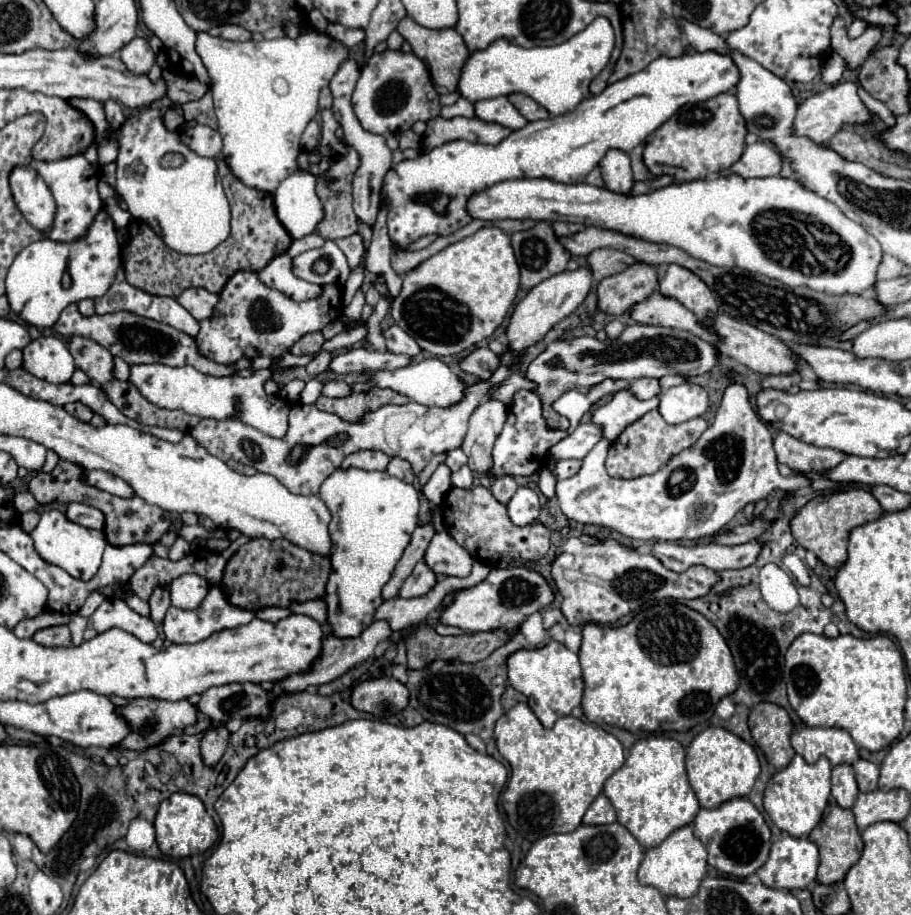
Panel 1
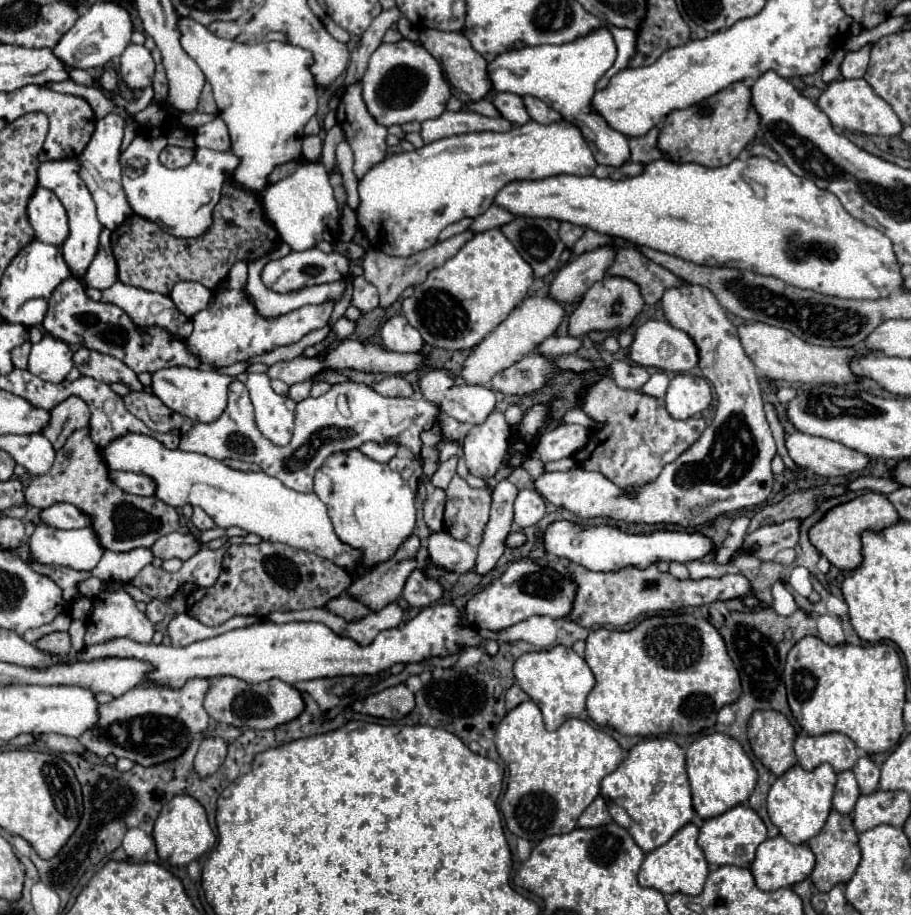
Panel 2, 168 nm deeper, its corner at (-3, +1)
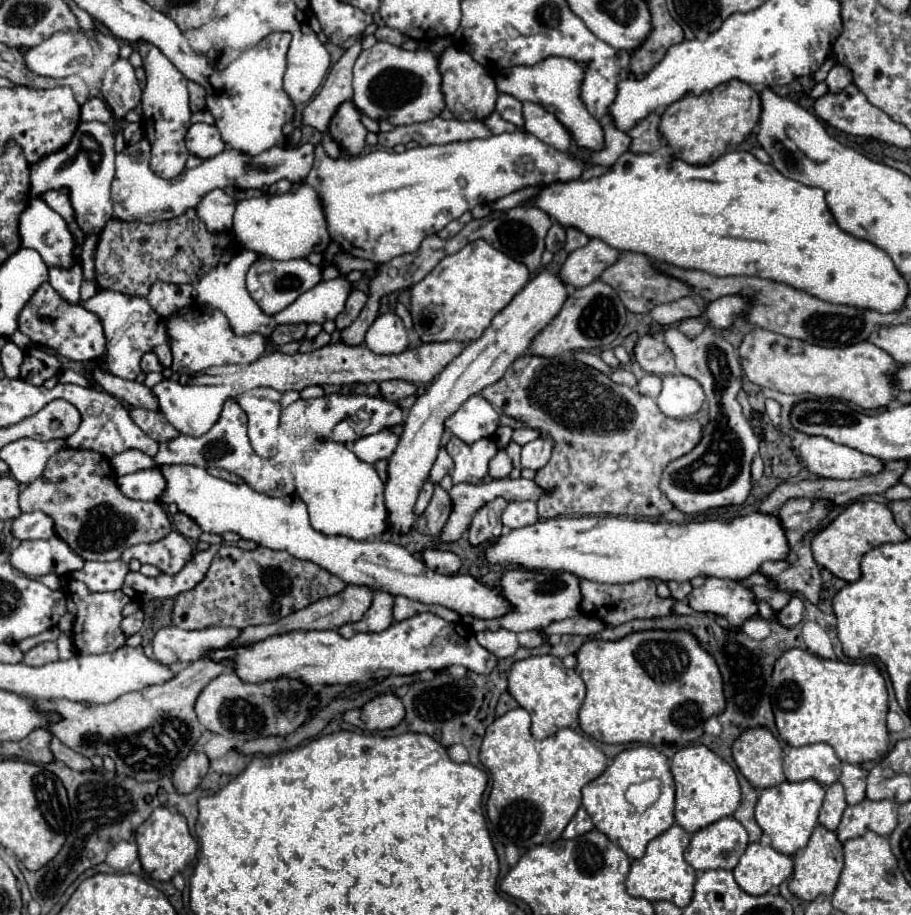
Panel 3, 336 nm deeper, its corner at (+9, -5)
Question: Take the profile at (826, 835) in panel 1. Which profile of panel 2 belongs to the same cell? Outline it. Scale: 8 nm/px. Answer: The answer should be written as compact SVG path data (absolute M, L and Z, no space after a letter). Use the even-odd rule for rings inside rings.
M832 811L826 825L822 827L822 831L808 841L808 847L814 851L816 855L816 869L812 871L810 879L814 881L814 885L818 887L818 891L826 891L826 889L832 889L834 885L838 883L846 883L858 863L860 863L860 847L858 847L858 833L854 829L854 823L852 823L852 817L850 815L842 815L838 811Z

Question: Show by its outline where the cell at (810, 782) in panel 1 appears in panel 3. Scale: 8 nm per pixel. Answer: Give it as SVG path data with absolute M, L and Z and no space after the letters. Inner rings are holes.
M800 781L800 783L780 783L776 787L768 787L760 791L760 799L756 805L756 823L760 829L770 837L772 847L778 853L794 855L802 847L806 847L814 827L818 825L818 811L822 807L826 789L814 781Z

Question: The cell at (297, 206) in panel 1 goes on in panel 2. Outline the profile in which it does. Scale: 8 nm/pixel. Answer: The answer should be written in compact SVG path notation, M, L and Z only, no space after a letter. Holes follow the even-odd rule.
M302 161L302 165L286 179L268 185L262 191L262 205L266 205L266 217L274 221L280 237L292 247L292 251L306 251L318 241L338 241L340 213L332 195L328 173L322 163Z

